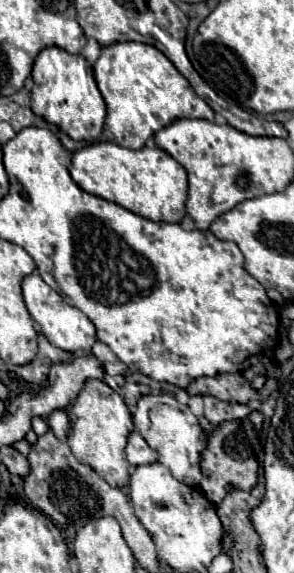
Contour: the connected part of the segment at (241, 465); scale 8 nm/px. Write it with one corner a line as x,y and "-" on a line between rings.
254,410
244,420
220,424
216,428
216,432
208,436
208,448
202,452
202,464
200,464
202,474
204,474
200,490
210,502
218,504
232,490
248,490
250,492
256,486
256,482
258,482
258,460
254,456
252,444
254,444
254,440
258,440
262,420
264,420
262,412

